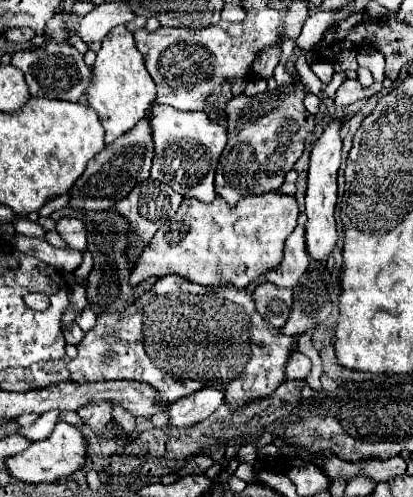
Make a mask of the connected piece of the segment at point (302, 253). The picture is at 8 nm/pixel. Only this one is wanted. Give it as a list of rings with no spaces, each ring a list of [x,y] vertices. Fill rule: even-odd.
[[[301,213],[295,231],[285,241],[283,261],[279,263],[279,267],[275,267],[273,271],[269,271],[265,275],[267,281],[271,281],[277,287],[295,287],[297,281],[299,281],[299,277],[305,273],[305,269],[309,265],[307,245],[305,245],[306,221],[307,217],[305,213]]]

